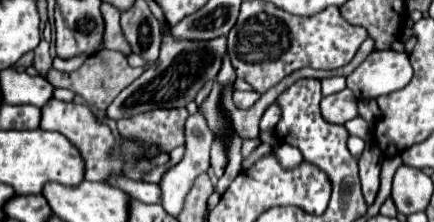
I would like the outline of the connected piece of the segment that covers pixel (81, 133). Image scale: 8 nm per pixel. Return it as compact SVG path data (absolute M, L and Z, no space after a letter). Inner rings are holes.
M52 99L42 109L40 129L64 133L80 149L80 153L84 153L84 161L86 161L86 169L88 169L86 181L108 183L110 177L124 175L128 167L136 167L142 159L152 159L152 157L156 157L156 155L162 153L158 145L144 147L144 145L140 145L132 137L120 137L120 139L116 139L114 133L112 133L112 129L106 123L100 123L96 119L96 115L88 109L88 105L64 103L64 101L58 101L58 99Z

